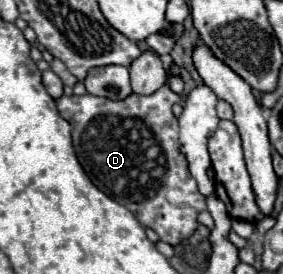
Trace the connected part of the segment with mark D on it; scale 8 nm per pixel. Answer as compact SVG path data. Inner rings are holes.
M164 84L154 94L130 94L124 100L108 100L102 96L60 96L56 106L64 120L72 126L72 142L88 178L112 200L126 206L142 226L152 228L162 242L176 246L190 238L198 228L198 214L206 210L206 198L198 192L196 180L188 170L186 156L178 140L178 118L172 114L172 104L182 102L182 96Z

